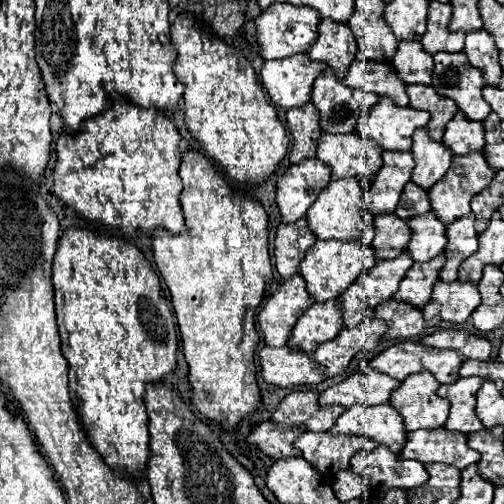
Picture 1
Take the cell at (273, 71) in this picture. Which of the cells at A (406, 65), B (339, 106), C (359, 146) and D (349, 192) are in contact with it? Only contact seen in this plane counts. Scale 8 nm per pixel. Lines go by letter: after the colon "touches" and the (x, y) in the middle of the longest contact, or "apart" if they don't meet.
A: apart
B: touches (314, 82)
C: apart
D: apart

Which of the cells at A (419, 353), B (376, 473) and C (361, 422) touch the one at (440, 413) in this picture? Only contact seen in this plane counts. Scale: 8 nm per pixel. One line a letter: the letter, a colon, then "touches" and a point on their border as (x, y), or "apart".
A: touches (423, 371)
B: apart
C: touches (398, 413)

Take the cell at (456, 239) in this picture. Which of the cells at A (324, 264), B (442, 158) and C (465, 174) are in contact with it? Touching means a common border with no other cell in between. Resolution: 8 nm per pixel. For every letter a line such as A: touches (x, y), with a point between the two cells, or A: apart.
A: apart
B: apart
C: touches (458, 218)

